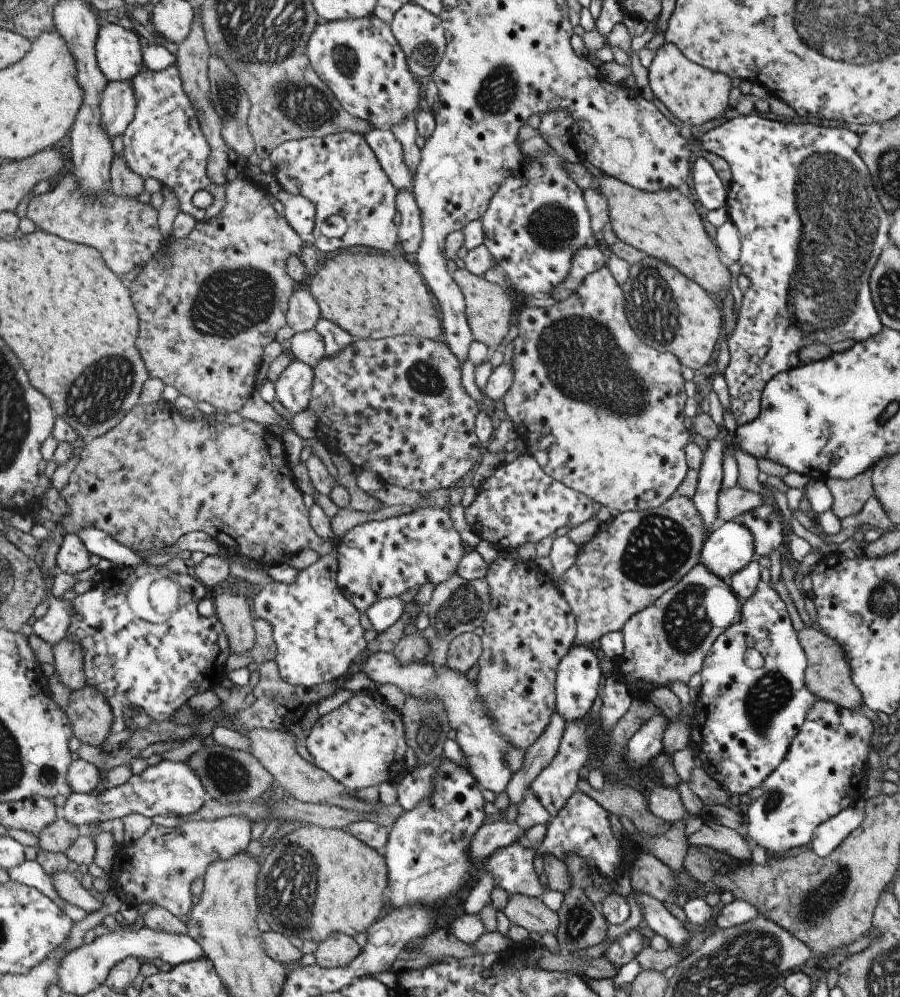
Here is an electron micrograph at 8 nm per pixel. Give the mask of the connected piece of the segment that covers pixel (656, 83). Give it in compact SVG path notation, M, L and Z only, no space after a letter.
M664 42L655 51L647 71L649 88L654 98L657 98L679 122L699 126L702 122L717 118L727 106L727 95L732 88L730 78L687 60L674 44Z

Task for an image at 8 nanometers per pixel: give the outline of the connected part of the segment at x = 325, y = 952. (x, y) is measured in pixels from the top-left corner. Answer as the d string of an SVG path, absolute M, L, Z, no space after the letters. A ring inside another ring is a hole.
M334 933L318 945L315 955L324 969L347 968L360 954L362 946L356 938L345 933Z

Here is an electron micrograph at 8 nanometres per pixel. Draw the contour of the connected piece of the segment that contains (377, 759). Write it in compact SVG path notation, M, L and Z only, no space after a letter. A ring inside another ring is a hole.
M355 692L346 703L317 720L307 733L304 744L314 763L329 772L335 780L341 781L350 791L381 786L391 774L397 772L393 760L403 760L409 748L403 719L402 712L386 705L377 695L371 692Z

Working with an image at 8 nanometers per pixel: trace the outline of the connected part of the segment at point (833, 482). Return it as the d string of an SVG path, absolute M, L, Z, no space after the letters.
M869 468L846 481L832 478L824 480L832 496L830 509L840 520L850 514L857 514L865 501L873 495L871 473L872 469Z

